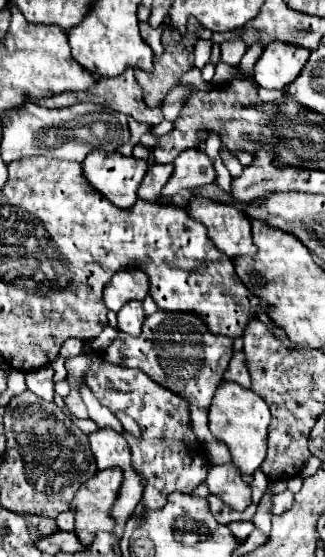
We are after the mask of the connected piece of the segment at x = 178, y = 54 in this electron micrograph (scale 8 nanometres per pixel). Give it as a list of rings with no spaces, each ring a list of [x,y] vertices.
[[[168,46],[162,56],[156,56],[152,72],[134,70],[136,80],[142,86],[144,104],[158,108],[168,90],[172,90],[178,84],[180,76],[192,68],[192,62],[194,62],[192,48]]]

